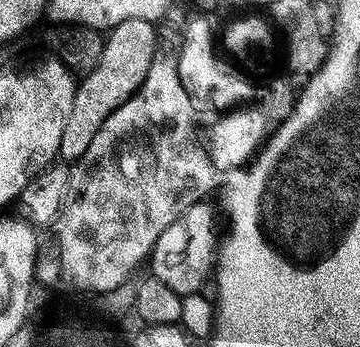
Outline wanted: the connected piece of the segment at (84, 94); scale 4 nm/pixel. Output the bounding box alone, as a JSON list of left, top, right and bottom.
[58,18,157,163]

